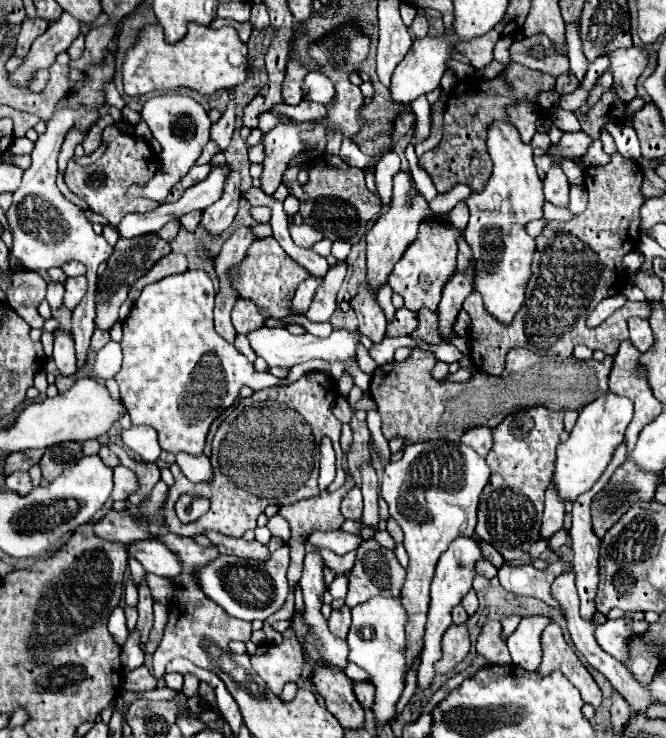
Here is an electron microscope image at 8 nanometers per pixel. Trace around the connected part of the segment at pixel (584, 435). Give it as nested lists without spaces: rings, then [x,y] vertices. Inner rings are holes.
[[[606,394],[598,400],[586,404],[580,410],[574,430],[570,432],[566,442],[558,444],[556,450],[556,468],[554,468],[554,488],[564,502],[574,502],[582,492],[594,486],[594,482],[602,476],[608,460],[612,460],[612,452],[622,444],[624,432],[632,420],[632,402],[628,398]]]

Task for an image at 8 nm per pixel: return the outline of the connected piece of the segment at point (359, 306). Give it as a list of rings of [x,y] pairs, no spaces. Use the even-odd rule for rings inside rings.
[[[362,284],[360,290],[358,290],[358,296],[350,302],[352,308],[356,310],[356,316],[358,316],[358,330],[362,336],[368,336],[374,344],[382,342],[384,340],[384,332],[386,332],[386,318],[376,302],[376,296],[374,292]]]

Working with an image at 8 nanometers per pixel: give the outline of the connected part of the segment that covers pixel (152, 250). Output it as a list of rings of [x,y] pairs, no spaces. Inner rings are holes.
[[[144,234],[144,236],[136,236],[136,238],[120,238],[114,246],[114,254],[110,256],[104,274],[98,280],[98,292],[96,292],[96,326],[102,330],[108,330],[114,326],[114,322],[118,320],[118,310],[122,306],[122,302],[128,298],[128,290],[130,284],[136,282],[138,278],[142,278],[162,256],[170,254],[170,242],[162,240],[158,234]]]

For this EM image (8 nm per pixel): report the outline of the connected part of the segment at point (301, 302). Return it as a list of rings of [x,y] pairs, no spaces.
[[[310,276],[308,280],[304,280],[304,282],[298,286],[296,296],[294,296],[294,306],[292,306],[292,310],[294,310],[296,314],[304,314],[304,312],[310,308],[312,296],[314,296],[314,292],[316,292],[320,280],[322,280],[322,278]]]

